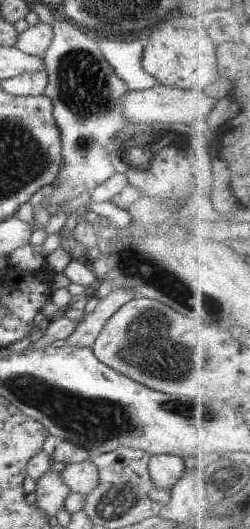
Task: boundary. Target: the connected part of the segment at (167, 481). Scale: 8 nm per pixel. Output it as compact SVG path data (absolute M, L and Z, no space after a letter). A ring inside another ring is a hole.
M156 454L150 459L148 469L157 487L171 490L173 483L185 473L190 462L173 454Z

